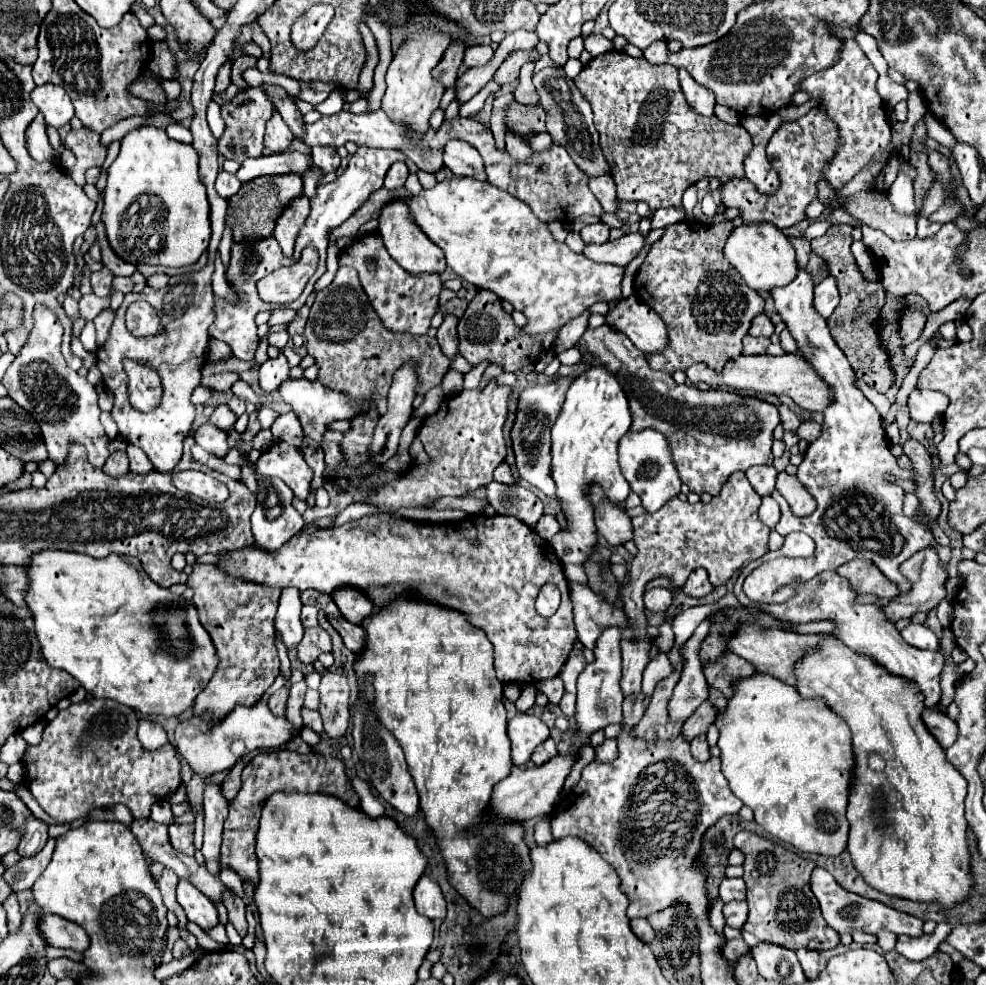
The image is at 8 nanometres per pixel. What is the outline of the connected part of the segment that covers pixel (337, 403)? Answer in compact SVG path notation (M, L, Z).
M288 379L284 381L280 387L278 387L282 399L286 403L292 405L294 413L298 415L300 423L302 423L302 429L304 429L304 435L314 439L314 441L320 441L322 435L326 433L328 425L334 423L334 421L352 421L354 417L360 417L360 415L366 415L370 411L370 403L368 401L356 401L352 399L350 395L346 393L338 393L338 391L332 391L328 387L324 387L322 383L318 381L308 381L308 379Z

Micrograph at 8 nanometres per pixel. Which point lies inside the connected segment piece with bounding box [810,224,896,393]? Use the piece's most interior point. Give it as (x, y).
(854, 325)

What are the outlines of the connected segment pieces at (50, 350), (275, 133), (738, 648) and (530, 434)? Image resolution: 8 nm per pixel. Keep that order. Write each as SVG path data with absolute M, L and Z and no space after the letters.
M46 305L34 307L34 329L22 347L20 355L14 359L14 363L8 367L2 385L8 389L8 395L30 415L38 421L42 429L42 439L50 445L70 445L80 443L86 447L86 459L100 469L104 461L108 459L108 437L104 433L104 427L100 423L100 407L98 407L98 395L96 389L86 381L86 377L80 377L76 371L72 371L62 353L62 323L58 321L56 313L50 311Z
M272 115L272 119L266 125L266 135L264 135L264 147L270 149L272 153L282 153L290 147L294 135L288 129L288 125L280 119L280 115Z
M744 631L744 635L736 635L736 639L730 639L730 649L752 663L758 673L772 675L792 687L796 687L796 677L794 677L794 665L800 661L810 649L816 649L820 645L820 635L800 635L794 631Z
M550 383L550 385L528 385L518 395L518 407L516 415L522 415L514 421L510 437L512 437L512 449L516 455L516 467L520 473L520 479L528 481L530 485L538 487L544 495L556 497L554 479L550 475L550 429L564 405L564 397L570 383Z

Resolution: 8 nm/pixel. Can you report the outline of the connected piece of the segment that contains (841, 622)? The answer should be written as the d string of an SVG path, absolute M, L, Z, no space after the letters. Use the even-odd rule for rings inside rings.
M824 571L806 583L796 585L796 593L792 599L770 605L768 611L774 615L784 615L784 619L792 619L792 623L810 623L828 619L834 623L834 635L840 639L850 651L858 655L870 657L874 663L884 667L888 673L896 677L904 677L912 681L924 695L924 705L934 709L940 703L942 689L940 689L940 675L944 671L944 657L940 651L920 651L904 643L900 633L896 631L894 623L888 623L876 605L860 605L856 603L856 593L848 587L846 579L840 579L836 571Z

